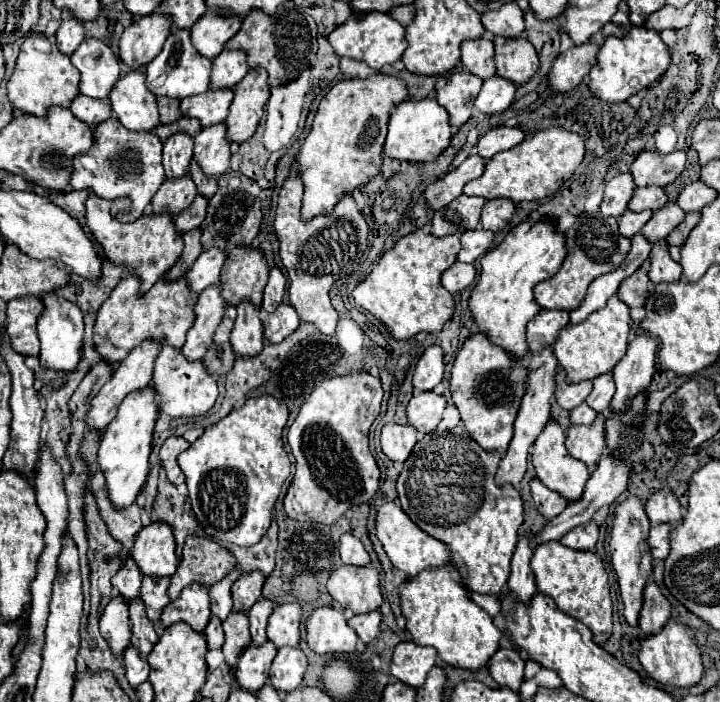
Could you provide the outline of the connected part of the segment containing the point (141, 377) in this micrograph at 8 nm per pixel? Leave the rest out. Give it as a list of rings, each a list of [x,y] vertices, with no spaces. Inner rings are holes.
[[[147,340],[145,344],[139,344],[137,348],[133,348],[133,352],[129,352],[129,356],[117,366],[117,370],[113,372],[111,380],[99,390],[99,394],[93,398],[91,402],[91,410],[87,414],[87,424],[95,430],[103,430],[111,420],[113,416],[117,414],[117,408],[119,404],[123,402],[123,398],[133,392],[133,390],[141,390],[145,386],[151,384],[153,380],[153,360],[157,360],[157,352],[161,350],[161,344],[153,344],[153,340]]]

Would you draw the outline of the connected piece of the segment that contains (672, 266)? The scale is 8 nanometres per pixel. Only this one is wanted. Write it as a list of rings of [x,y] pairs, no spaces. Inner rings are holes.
[[[665,240],[653,244],[649,278],[651,278],[653,284],[677,282],[677,278],[683,278],[683,268],[681,268],[679,262],[671,260],[671,256],[669,256],[669,252],[667,252],[667,242],[665,242]]]

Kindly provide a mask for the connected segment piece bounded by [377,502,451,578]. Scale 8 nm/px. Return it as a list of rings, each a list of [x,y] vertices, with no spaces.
[[[387,502],[379,508],[379,512],[377,512],[377,538],[381,540],[385,554],[389,556],[393,566],[411,578],[421,574],[427,568],[451,566],[449,548],[445,548],[445,544],[441,544],[441,540],[433,540],[433,536],[429,536],[427,532],[421,532],[421,528],[417,528],[413,524],[413,520],[409,520],[409,516],[405,516],[405,512],[401,512],[401,506],[395,502]]]

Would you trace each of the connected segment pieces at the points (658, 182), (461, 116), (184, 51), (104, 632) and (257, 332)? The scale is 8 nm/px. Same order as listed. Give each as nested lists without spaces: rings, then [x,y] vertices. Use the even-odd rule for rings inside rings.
[[[643,150],[631,164],[631,174],[637,186],[661,186],[671,184],[685,168],[685,152],[671,152],[665,156]]]
[[[447,72],[437,84],[437,102],[449,112],[449,124],[461,128],[473,112],[473,100],[481,90],[483,80],[469,72]]]
[[[171,32],[161,54],[153,58],[145,68],[147,88],[157,96],[171,96],[171,98],[185,98],[191,94],[201,94],[209,88],[211,62],[213,60],[205,60],[205,56],[197,56],[197,52],[193,52],[189,32]]]
[[[115,596],[99,620],[101,636],[109,642],[111,652],[117,660],[123,660],[125,648],[131,644],[131,620],[127,612],[127,602],[121,596]]]
[[[249,300],[237,306],[237,318],[231,332],[231,346],[239,356],[255,356],[263,348],[261,310],[253,308]]]

